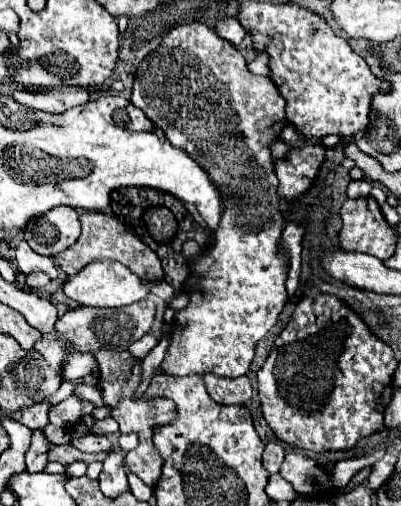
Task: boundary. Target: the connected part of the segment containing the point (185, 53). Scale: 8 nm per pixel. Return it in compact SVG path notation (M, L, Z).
M190 22L190 24L182 24L182 26L176 26L168 32L168 36L164 38L164 42L152 52L148 54L140 64L138 64L138 70L136 70L136 78L134 78L134 92L132 92L132 100L130 100L136 108L140 108L168 138L168 142L174 146L174 148L180 148L184 152L188 152L200 166L202 170L206 170L206 174L210 176L210 180L214 182L220 198L222 198L222 218L220 218L220 224L214 232L214 242L212 246L208 246L202 254L198 254L196 258L190 260L190 276L186 280L186 286L184 286L184 292L188 294L188 304L186 308L182 308L180 312L176 312L176 320L172 322L170 326L170 346L166 350L166 356L160 364L160 370L164 374L170 374L170 376L190 376L190 374L198 374L198 376L204 376L204 374L214 374L214 376L220 376L220 378L238 378L242 374L248 372L248 366L254 358L254 348L256 344L268 334L268 330L276 324L278 320L278 314L282 312L288 296L286 296L286 278L288 278L288 264L290 264L290 256L288 252L284 252L280 248L280 242L282 242L282 230L284 230L284 212L282 212L282 198L278 196L278 178L276 178L276 170L274 170L274 158L272 158L272 150L270 146L280 140L280 132L282 128L288 124L286 122L286 100L282 98L282 94L278 92L276 84L270 80L270 78L264 78L264 76L256 76L248 70L248 64L244 60L244 56L236 50L236 46L232 46L228 40L220 38L212 28L208 28L206 24L200 24L200 22Z

